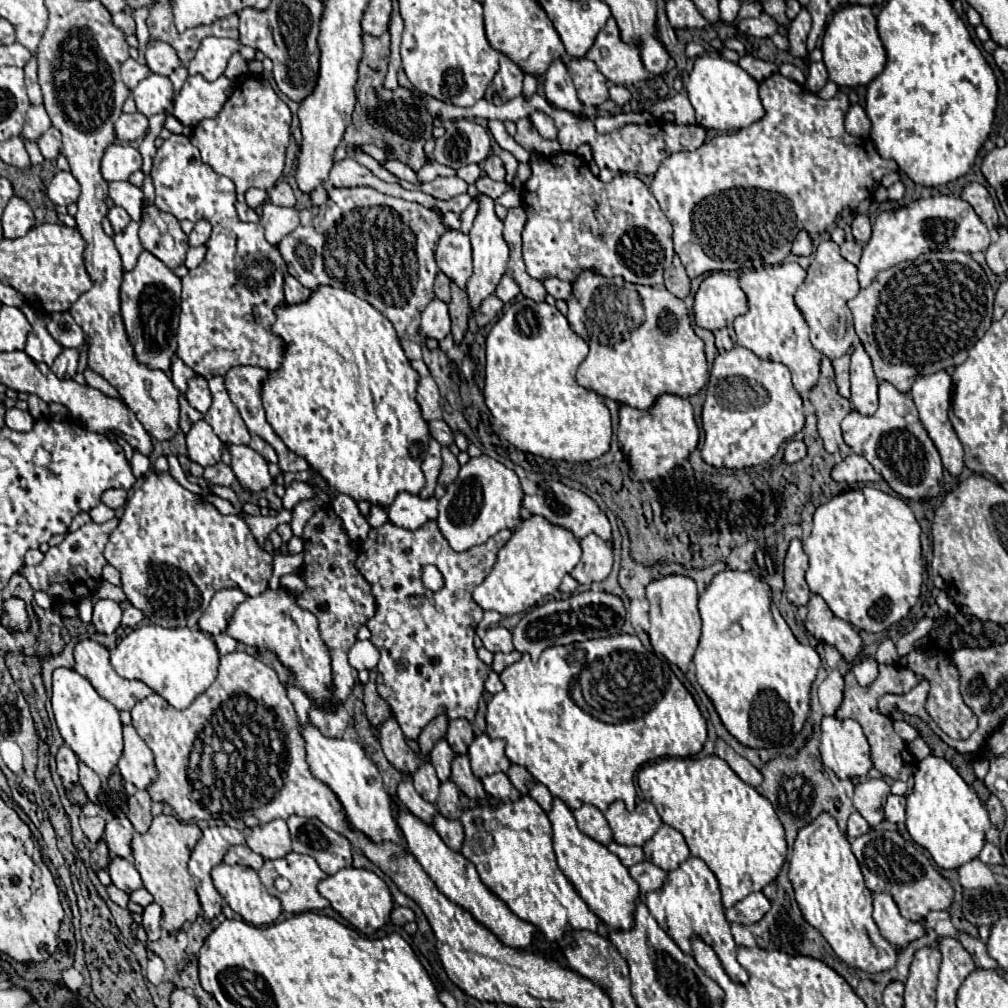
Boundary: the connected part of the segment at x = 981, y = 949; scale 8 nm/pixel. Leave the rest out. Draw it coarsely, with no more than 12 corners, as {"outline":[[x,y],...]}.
{"outline":[[965,931],[955,937],[969,949],[977,967],[997,969],[1005,973],[989,957],[987,947],[979,937],[971,937]]}

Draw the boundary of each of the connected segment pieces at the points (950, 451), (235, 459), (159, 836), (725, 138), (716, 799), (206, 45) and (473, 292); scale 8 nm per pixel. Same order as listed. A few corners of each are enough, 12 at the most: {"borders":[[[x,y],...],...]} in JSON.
{"borders":[[[947,371],[911,387],[919,419],[943,467],[963,471],[963,447],[947,417],[953,381]],[[229,445],[231,469],[249,491],[273,485],[267,461],[249,445]],[[173,815],[131,841],[145,889],[177,933],[201,915],[187,871],[201,829]],[[775,73],[651,193],[689,277],[781,263],[897,163]],[[717,755],[639,771],[725,909],[777,879],[773,805]],[[205,37],[189,63],[189,75],[215,81],[239,41]],[[479,195],[469,231],[471,311],[495,293],[509,261],[493,199]]]}

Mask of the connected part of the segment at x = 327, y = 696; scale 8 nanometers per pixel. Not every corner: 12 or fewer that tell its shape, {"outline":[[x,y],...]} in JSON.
{"outline":[[291,591],[235,609],[227,635],[271,651],[329,711],[331,655],[317,617]]}

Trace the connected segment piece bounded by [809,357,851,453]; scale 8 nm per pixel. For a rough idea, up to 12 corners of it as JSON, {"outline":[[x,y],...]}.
{"outline":[[823,357],[809,401],[829,453],[843,445],[841,421],[851,411]]}

